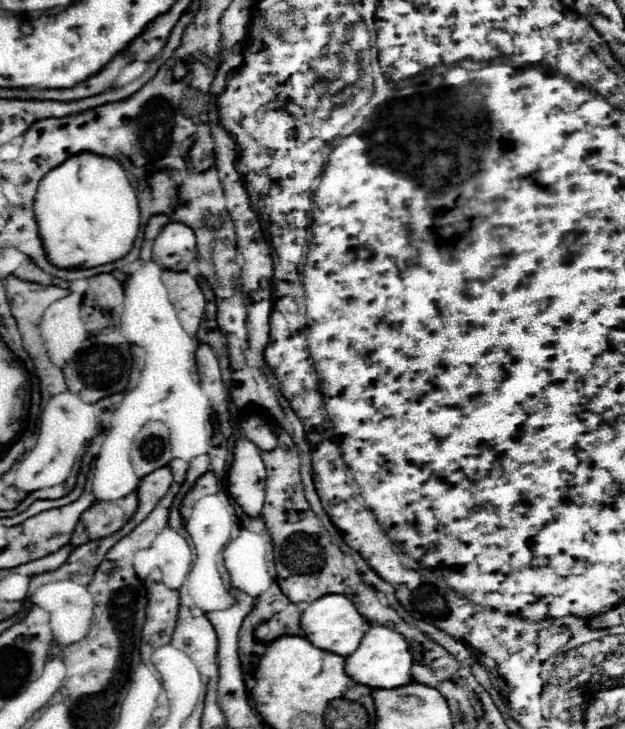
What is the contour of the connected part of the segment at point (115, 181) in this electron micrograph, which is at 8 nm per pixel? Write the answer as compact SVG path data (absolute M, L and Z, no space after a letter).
M92 152L72 154L40 180L34 218L46 258L56 268L94 268L116 262L130 252L140 228L136 192L124 168L114 158Z

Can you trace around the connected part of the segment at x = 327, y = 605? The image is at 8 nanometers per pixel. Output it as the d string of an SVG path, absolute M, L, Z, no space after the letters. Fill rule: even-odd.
M326 594L326 596L318 598L316 602L312 602L306 608L306 612L302 614L302 630L304 630L306 638L316 648L340 654L344 658L350 656L360 646L360 640L364 638L368 628L370 628L370 622L366 618L362 618L360 612L356 610L356 606L342 594Z

